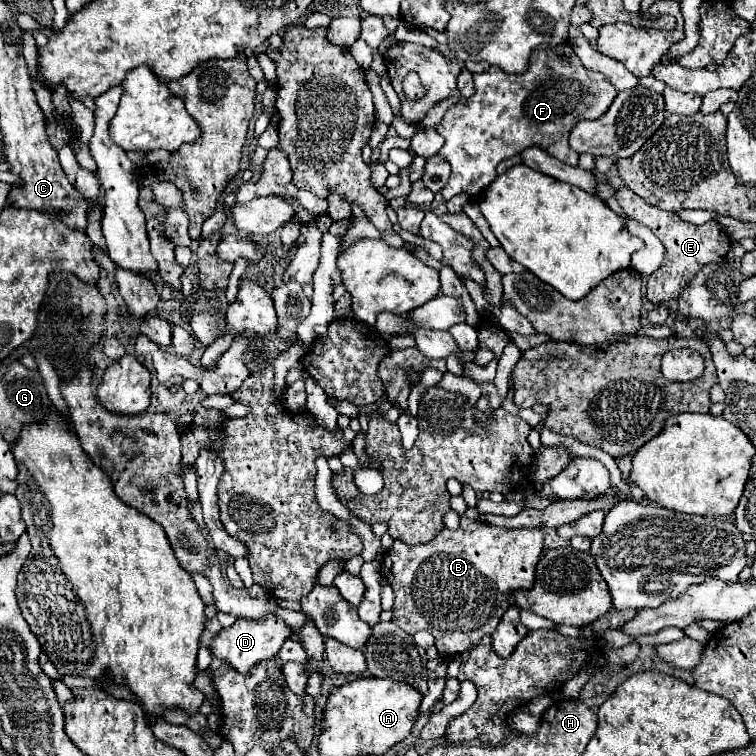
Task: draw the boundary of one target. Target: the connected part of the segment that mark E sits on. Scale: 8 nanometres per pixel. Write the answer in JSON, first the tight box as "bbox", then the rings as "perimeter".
{"bbox":[617,187,731,303],"perimeter":[[[621,187],[617,191],[617,201],[619,201],[619,205],[625,209],[625,213],[629,217],[633,217],[635,221],[647,225],[653,231],[653,235],[665,247],[665,255],[663,255],[661,267],[647,281],[647,299],[651,303],[663,303],[663,301],[669,301],[669,299],[677,299],[681,289],[685,287],[685,283],[705,263],[713,263],[717,259],[723,259],[727,255],[727,251],[731,249],[731,241],[729,241],[727,233],[717,223],[713,223],[713,221],[707,221],[703,225],[685,223],[675,213],[663,211],[659,207],[653,207],[653,205],[645,203],[641,197],[635,197],[627,187]]]}

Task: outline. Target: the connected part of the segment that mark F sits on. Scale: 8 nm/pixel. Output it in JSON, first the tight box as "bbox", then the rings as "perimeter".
{"bbox":[435,45,617,201],"perimeter":[[[571,45],[533,51],[529,69],[523,75],[491,67],[487,73],[475,73],[473,79],[475,95],[467,103],[449,107],[435,127],[445,137],[441,155],[451,165],[451,179],[441,189],[445,201],[459,193],[467,193],[471,201],[477,201],[477,195],[495,181],[497,165],[529,147],[541,147],[551,157],[577,165],[579,153],[567,143],[571,129],[583,119],[601,117],[617,95],[605,75],[589,71],[579,63]]]}

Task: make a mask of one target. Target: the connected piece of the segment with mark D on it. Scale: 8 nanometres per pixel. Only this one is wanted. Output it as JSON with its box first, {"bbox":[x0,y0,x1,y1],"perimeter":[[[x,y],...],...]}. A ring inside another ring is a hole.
{"bbox":[211,615,293,673],"perimeter":[[[265,615],[265,617],[257,619],[257,621],[239,617],[231,627],[225,627],[215,635],[211,651],[213,651],[213,657],[217,657],[221,661],[227,661],[227,663],[233,665],[233,669],[245,673],[253,665],[257,665],[259,661],[273,659],[279,653],[281,645],[291,635],[293,635],[293,629],[287,623],[283,623],[283,619],[279,619],[277,615]]]}

